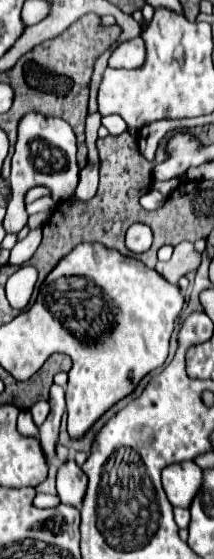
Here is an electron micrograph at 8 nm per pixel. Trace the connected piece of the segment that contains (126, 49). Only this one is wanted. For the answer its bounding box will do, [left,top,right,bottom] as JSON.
[109,37,145,67]

